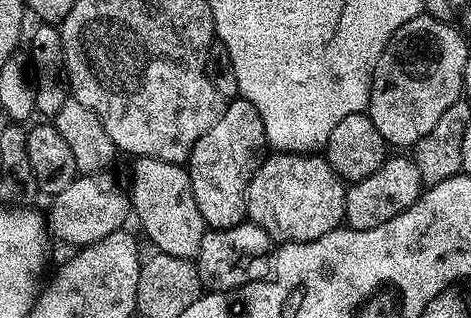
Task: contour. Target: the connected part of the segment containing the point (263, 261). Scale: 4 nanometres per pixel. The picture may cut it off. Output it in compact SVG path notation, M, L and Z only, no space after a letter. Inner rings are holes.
M243 222L231 228L207 230L196 257L203 289L230 292L257 280L267 279L272 272L272 241L260 226Z

